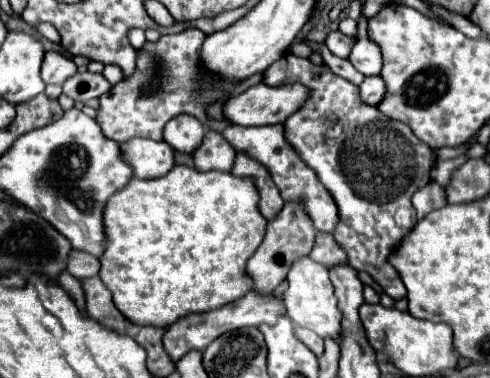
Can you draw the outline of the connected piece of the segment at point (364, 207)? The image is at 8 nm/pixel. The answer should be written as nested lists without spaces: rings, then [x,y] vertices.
[[[286,54],[264,72],[264,84],[268,86],[292,82],[308,86],[312,94],[306,104],[284,122],[284,134],[294,146],[294,150],[300,154],[300,158],[318,174],[320,182],[330,190],[340,208],[340,224],[334,230],[336,242],[348,252],[348,264],[352,268],[368,272],[392,300],[406,298],[404,282],[400,280],[396,268],[390,264],[388,256],[396,250],[404,236],[412,232],[418,222],[410,198],[416,190],[424,188],[430,182],[430,170],[434,166],[432,148],[428,148],[428,144],[416,138],[408,124],[384,116],[376,106],[364,104],[364,100],[360,100],[360,88],[336,76],[326,64],[318,66],[312,64],[308,58]]]

